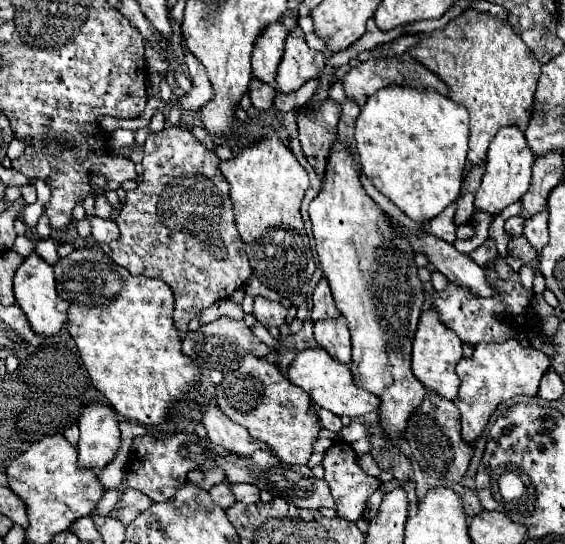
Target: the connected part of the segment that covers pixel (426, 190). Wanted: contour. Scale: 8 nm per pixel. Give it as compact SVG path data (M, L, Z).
M385 86L369 96L355 122L355 142L365 176L409 218L425 222L457 200L467 162L469 112L433 88Z

